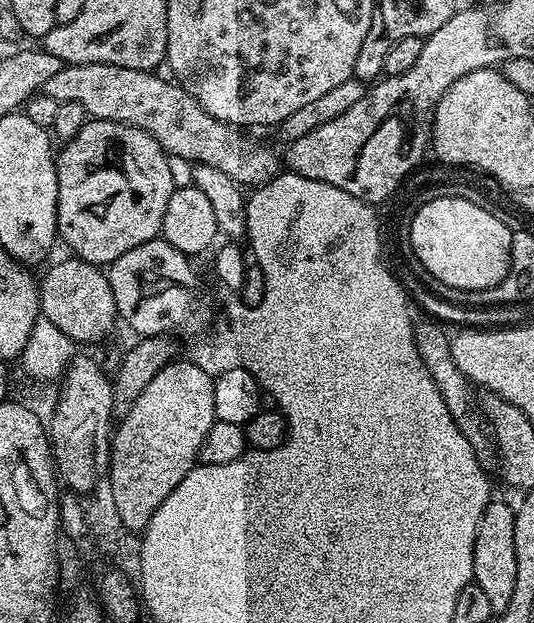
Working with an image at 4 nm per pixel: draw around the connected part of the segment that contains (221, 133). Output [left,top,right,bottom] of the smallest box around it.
[42,64,282,186]

